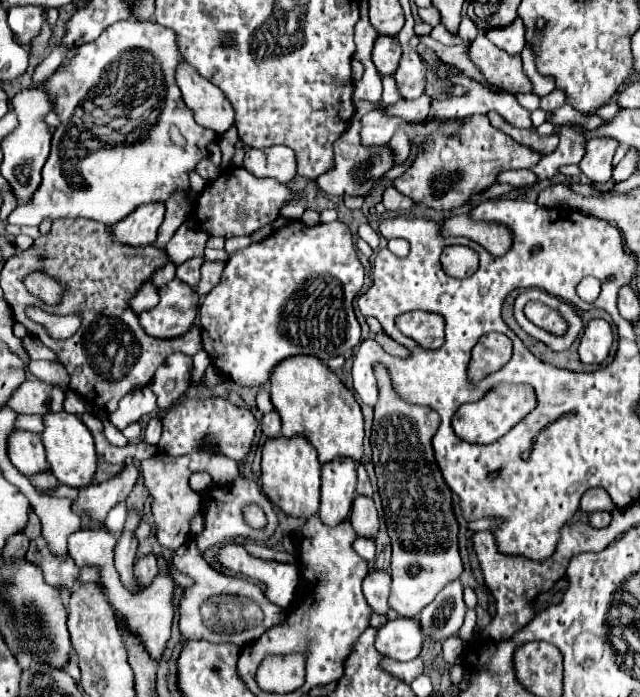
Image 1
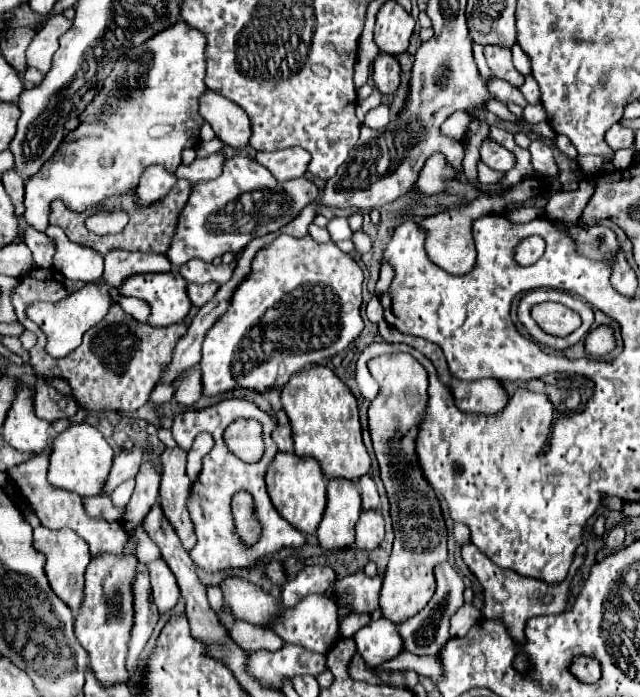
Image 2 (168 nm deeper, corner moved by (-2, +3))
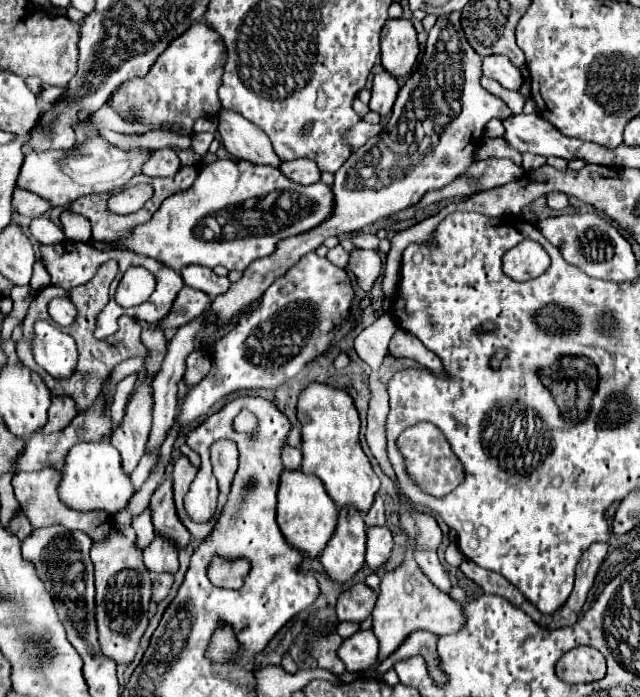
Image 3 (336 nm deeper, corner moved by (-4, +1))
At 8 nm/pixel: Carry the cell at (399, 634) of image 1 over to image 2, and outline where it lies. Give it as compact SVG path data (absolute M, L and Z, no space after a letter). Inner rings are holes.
M389 619L371 621L355 633L355 643L357 651L373 667L383 665L403 653L403 637L399 635L399 627Z

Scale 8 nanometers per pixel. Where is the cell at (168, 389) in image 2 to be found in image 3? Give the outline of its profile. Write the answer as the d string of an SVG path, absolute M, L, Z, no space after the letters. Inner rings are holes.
M195 349L186 359L184 381L189 386L197 385L210 371L209 357L201 349Z

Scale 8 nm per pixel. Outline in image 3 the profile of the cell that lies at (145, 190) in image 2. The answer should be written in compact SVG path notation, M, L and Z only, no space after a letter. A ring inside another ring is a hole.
M173 147L153 149L149 161L143 165L143 175L157 175L157 177L171 177L179 171L181 163Z

